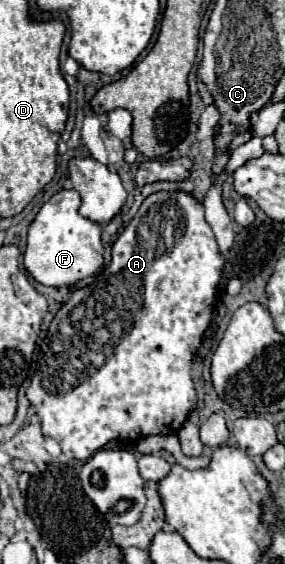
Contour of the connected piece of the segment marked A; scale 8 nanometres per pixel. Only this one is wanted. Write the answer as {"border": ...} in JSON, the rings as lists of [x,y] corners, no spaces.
{"border":[[[158,191],[144,199],[138,213],[130,221],[130,225],[120,233],[116,243],[112,245],[112,263],[94,277],[94,281],[82,289],[76,289],[66,305],[56,313],[56,317],[50,323],[50,329],[46,333],[46,339],[40,345],[40,351],[44,353],[44,369],[38,369],[32,377],[32,383],[28,387],[28,399],[32,407],[36,409],[36,415],[42,423],[42,433],[46,437],[52,437],[60,443],[62,453],[70,459],[86,461],[92,457],[98,449],[102,449],[108,441],[138,441],[148,435],[174,435],[188,419],[190,411],[196,407],[196,389],[192,385],[190,377],[190,365],[194,359],[194,353],[198,351],[202,343],[202,335],[210,325],[214,301],[216,301],[216,289],[222,279],[224,269],[224,257],[218,249],[216,237],[210,229],[210,225],[204,219],[204,205],[194,195],[184,191]]]}

